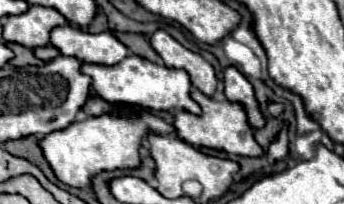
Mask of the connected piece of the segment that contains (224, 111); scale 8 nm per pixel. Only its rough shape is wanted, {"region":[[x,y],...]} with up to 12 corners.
{"region":[[192,89],[202,115],[178,111],[176,135],[196,147],[260,157],[242,105]]}

